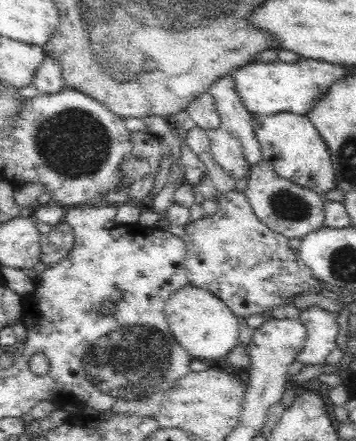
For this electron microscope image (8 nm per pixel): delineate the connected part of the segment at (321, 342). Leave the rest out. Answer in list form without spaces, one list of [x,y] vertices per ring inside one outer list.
[[[313,305],[301,309],[297,319],[305,326],[307,335],[303,349],[295,355],[295,361],[305,367],[325,364],[325,358],[336,347],[335,339],[339,333],[338,314]]]

